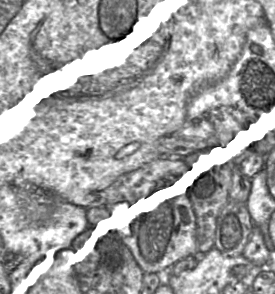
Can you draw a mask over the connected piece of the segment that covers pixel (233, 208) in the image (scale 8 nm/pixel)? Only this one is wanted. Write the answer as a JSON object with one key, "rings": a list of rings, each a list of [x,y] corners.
{"rings":[[[228,197],[216,218],[214,247],[226,256],[242,255],[253,226],[245,202]]]}

